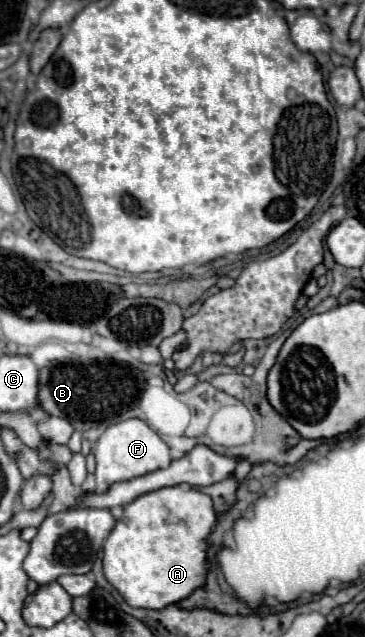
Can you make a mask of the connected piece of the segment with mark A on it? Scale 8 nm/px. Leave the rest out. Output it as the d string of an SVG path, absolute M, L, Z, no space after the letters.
M187 484L139 495L123 507L123 517L103 543L105 579L131 607L163 609L189 597L203 585L209 569L205 563L205 539L215 519L211 497Z

